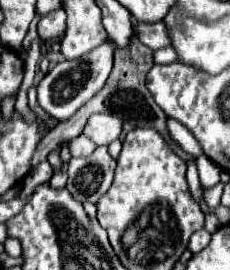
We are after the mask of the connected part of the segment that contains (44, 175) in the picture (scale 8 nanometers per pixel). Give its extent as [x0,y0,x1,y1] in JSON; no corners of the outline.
[19,160,53,198]

